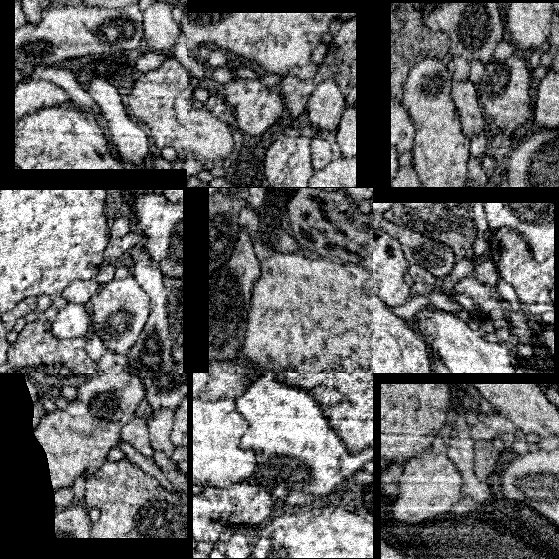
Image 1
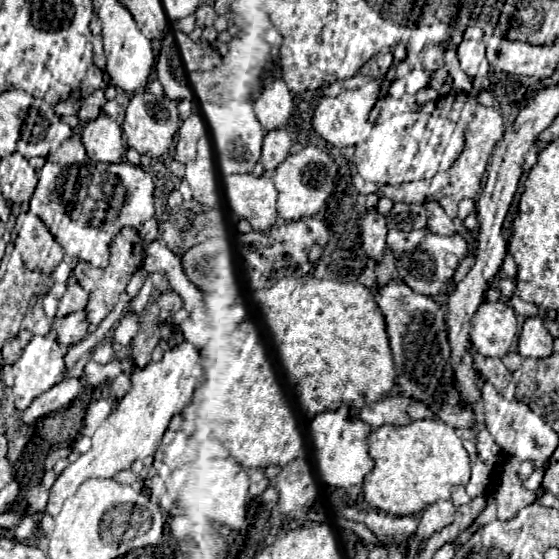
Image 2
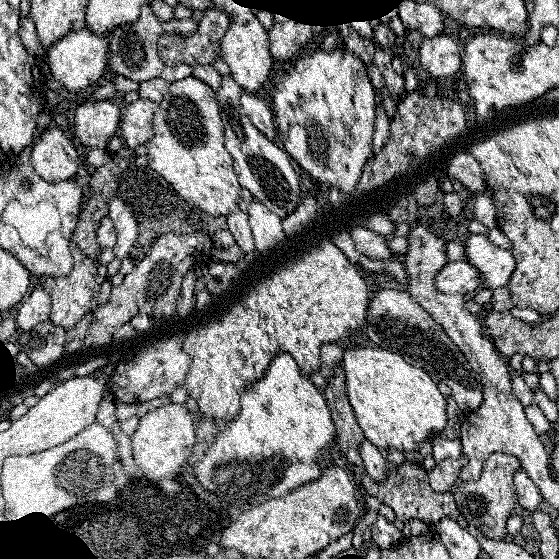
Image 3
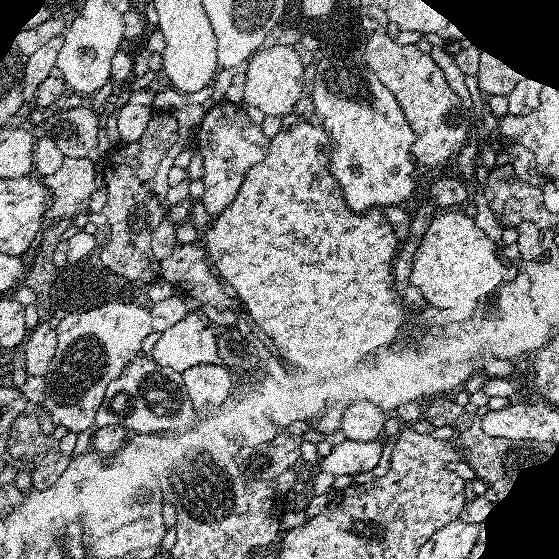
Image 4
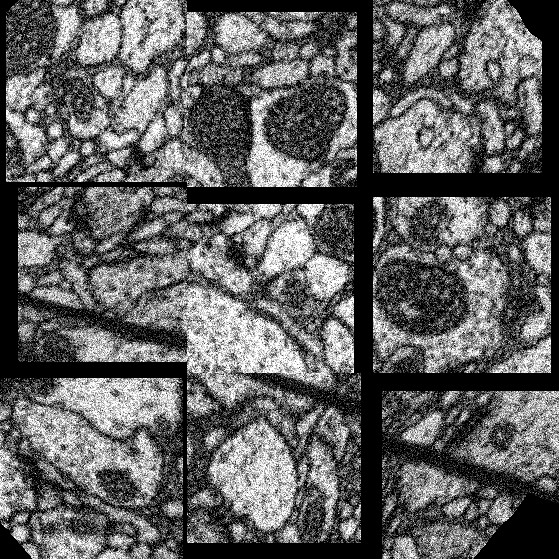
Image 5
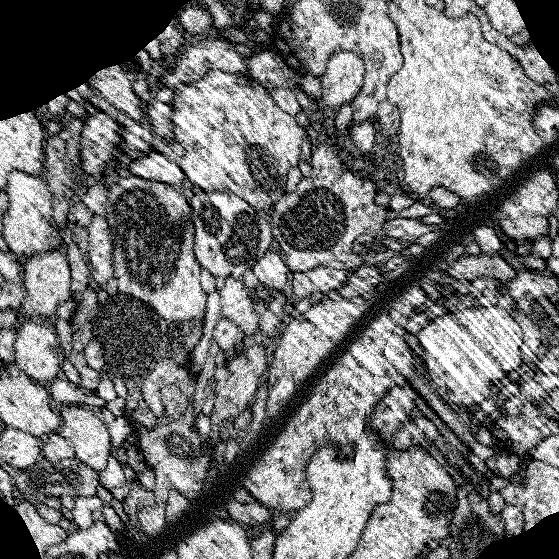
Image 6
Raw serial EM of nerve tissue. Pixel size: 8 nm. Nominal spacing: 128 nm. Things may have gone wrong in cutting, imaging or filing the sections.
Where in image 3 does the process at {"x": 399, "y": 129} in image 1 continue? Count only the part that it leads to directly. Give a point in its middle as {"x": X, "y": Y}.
{"x": 265, "y": 173}

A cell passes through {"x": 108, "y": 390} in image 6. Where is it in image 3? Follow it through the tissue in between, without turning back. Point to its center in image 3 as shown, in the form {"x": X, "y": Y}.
{"x": 127, "y": 231}

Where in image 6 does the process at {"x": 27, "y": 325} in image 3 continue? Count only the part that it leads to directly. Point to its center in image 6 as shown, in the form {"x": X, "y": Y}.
{"x": 59, "y": 448}

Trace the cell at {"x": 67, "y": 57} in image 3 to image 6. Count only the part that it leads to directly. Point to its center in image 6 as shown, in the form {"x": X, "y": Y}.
{"x": 29, "y": 224}

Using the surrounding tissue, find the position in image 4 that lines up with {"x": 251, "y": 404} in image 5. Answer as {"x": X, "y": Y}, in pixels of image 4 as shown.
{"x": 400, "y": 267}

